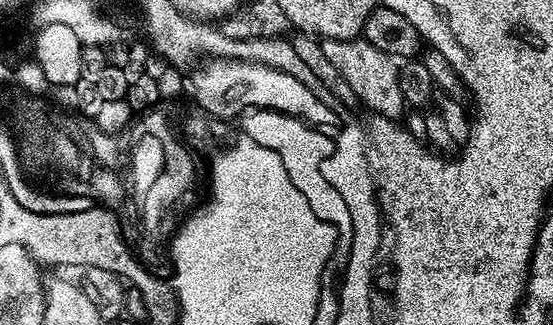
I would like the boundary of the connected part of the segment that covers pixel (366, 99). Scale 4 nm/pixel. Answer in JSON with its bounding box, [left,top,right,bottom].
[323,37,405,120]

